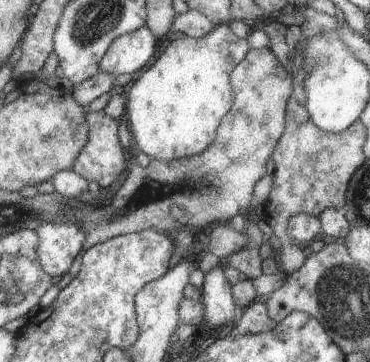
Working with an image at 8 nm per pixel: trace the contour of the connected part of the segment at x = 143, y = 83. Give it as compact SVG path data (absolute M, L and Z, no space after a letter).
M218 24L202 38L189 36L170 36L159 59L149 65L141 77L131 82L124 90L126 95L127 122L133 146L149 158L158 160L179 160L204 152L213 143L221 119L231 109L235 96L228 76L237 68L242 59L250 52L248 39L233 35L227 24Z

